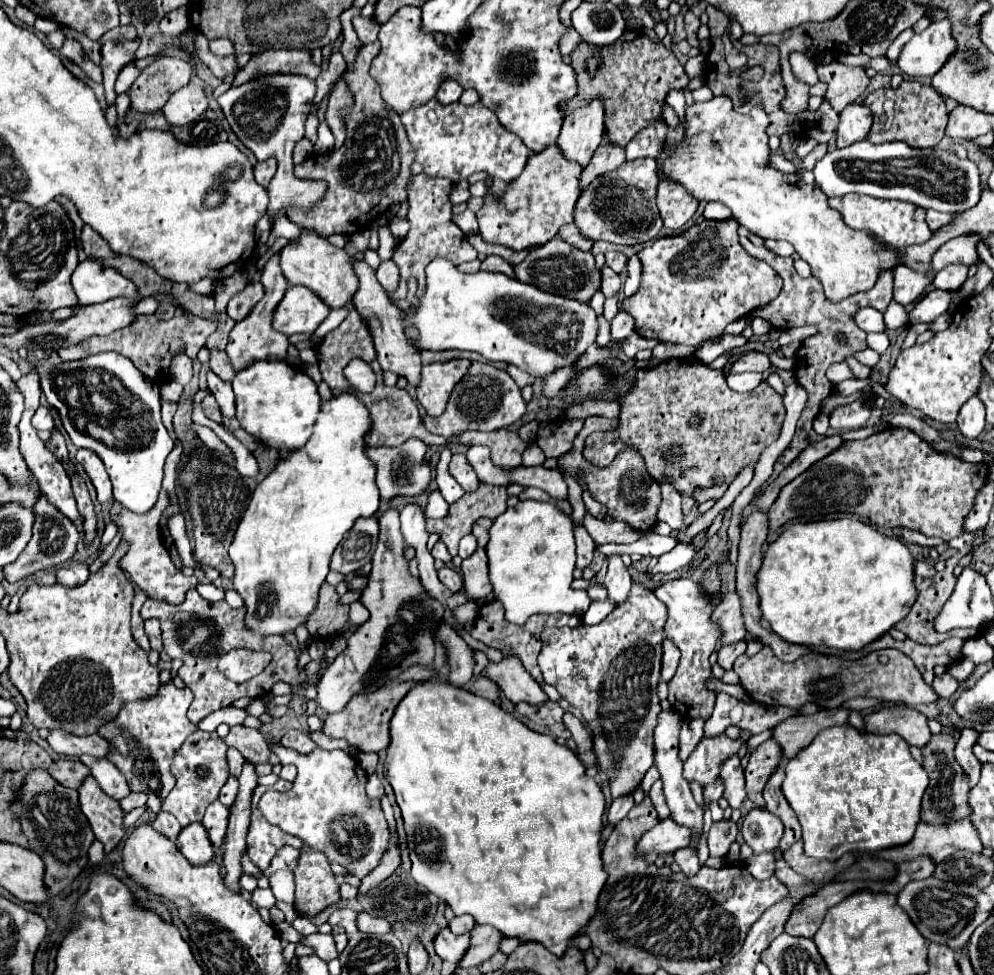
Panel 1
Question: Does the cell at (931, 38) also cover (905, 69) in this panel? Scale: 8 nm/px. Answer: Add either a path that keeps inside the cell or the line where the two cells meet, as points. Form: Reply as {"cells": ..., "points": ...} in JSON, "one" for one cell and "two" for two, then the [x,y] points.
{"cells":"one","points":[[927,58]]}

